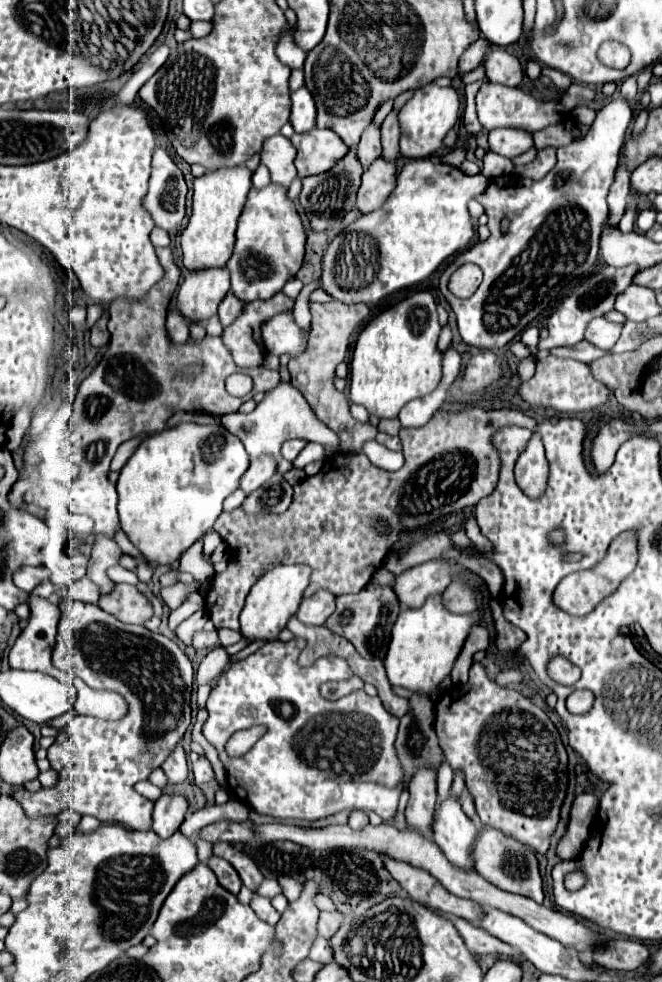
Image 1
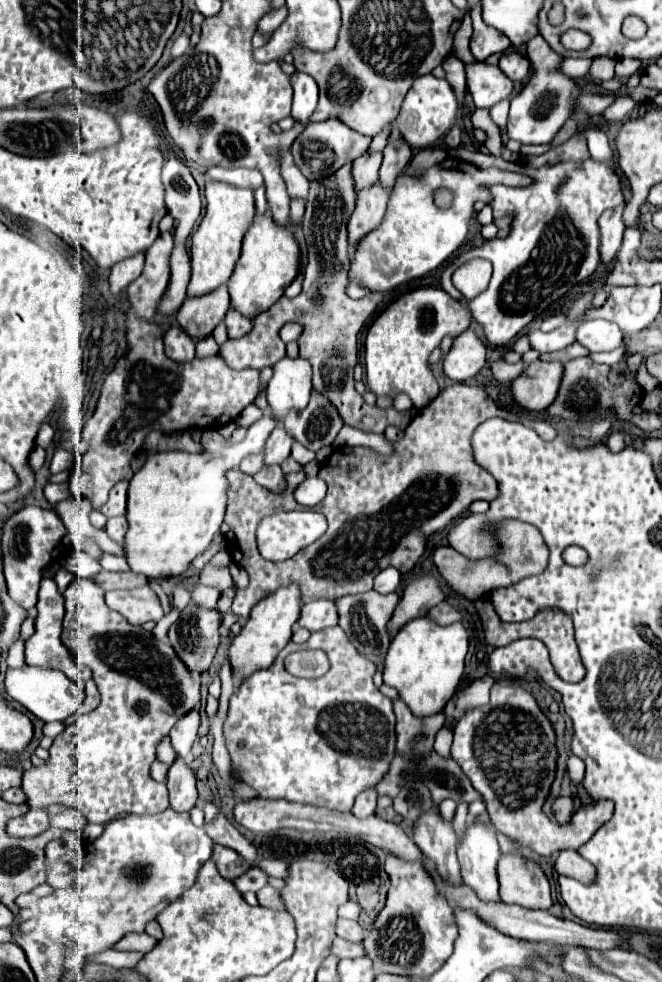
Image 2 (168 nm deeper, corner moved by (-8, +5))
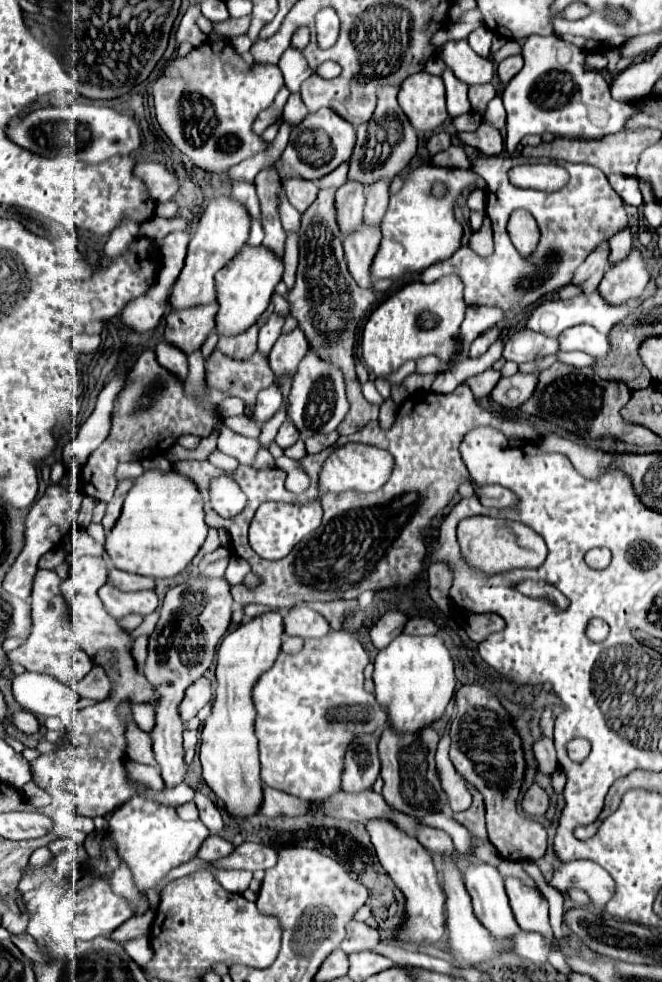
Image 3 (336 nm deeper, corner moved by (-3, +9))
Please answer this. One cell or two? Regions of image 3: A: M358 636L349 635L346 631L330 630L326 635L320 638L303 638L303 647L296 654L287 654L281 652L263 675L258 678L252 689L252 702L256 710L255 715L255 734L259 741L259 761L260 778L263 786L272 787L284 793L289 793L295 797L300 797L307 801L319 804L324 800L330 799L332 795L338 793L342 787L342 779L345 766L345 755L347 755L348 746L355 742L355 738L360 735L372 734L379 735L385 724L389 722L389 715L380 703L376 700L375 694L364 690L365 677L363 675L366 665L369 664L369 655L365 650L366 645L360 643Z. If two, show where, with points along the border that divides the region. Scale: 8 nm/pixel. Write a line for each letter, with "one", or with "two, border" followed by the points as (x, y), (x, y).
A: one

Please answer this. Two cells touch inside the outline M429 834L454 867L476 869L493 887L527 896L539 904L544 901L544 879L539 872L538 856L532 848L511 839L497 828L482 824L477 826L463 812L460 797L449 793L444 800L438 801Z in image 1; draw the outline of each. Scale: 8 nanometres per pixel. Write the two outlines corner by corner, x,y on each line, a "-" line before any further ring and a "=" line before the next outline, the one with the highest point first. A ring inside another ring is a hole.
449,793
438,801
429,834
454,867
474,869
472,845
477,833
478,826
463,812
460,797
=
487,825
478,826
478,833
472,845
474,869
493,884
493,887
527,896
527,898
542,904
544,901
544,879
539,870
538,856
530,846
519,840
511,839
497,828

